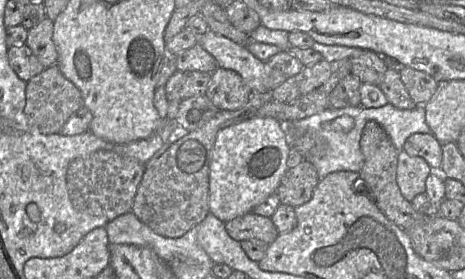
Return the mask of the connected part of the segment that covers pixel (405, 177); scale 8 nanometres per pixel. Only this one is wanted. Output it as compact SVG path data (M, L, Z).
M404 150L399 152L397 184L403 197L412 201L426 190L426 179L432 173L427 161L419 156L410 156Z

